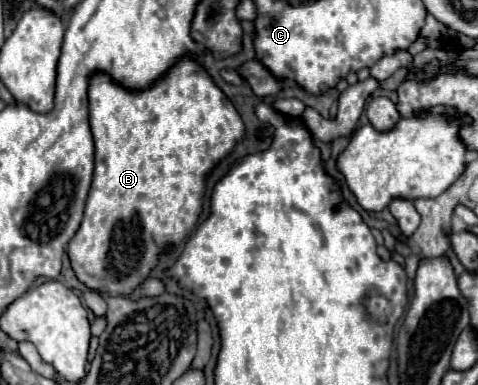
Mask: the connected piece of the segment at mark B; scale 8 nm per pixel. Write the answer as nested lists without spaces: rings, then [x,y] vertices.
[[[183,55],[163,77],[159,77],[151,87],[147,89],[127,89],[123,85],[119,85],[117,81],[113,81],[107,73],[103,71],[95,71],[89,77],[89,123],[91,123],[91,133],[95,139],[95,175],[93,175],[93,183],[91,183],[91,191],[87,197],[87,205],[85,205],[85,217],[83,223],[79,225],[77,233],[73,235],[73,239],[69,241],[67,253],[71,259],[71,267],[75,271],[75,275],[79,277],[79,281],[83,281],[89,289],[107,293],[107,295],[127,295],[131,293],[141,281],[145,281],[149,277],[149,271],[155,267],[157,257],[163,249],[167,249],[169,245],[177,245],[185,239],[185,235],[189,235],[189,231],[195,227],[197,217],[201,213],[201,205],[203,205],[203,193],[205,193],[205,177],[207,173],[227,155],[231,153],[231,149],[235,147],[235,143],[239,139],[243,139],[243,121],[237,113],[237,109],[233,107],[233,103],[227,99],[227,95],[213,83],[211,75],[205,71],[203,63],[199,63],[197,59],[193,59],[191,55]]]

